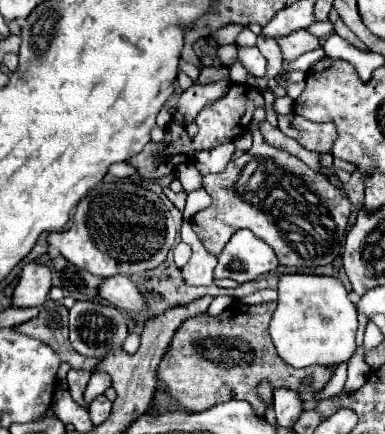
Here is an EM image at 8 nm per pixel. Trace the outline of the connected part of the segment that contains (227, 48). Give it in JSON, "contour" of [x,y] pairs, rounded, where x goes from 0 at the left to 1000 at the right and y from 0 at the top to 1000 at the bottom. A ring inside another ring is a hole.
{"contour":[[[582,104],[566,115],[566,131],[579,152],[595,154],[610,141],[616,122],[613,104]]]}

